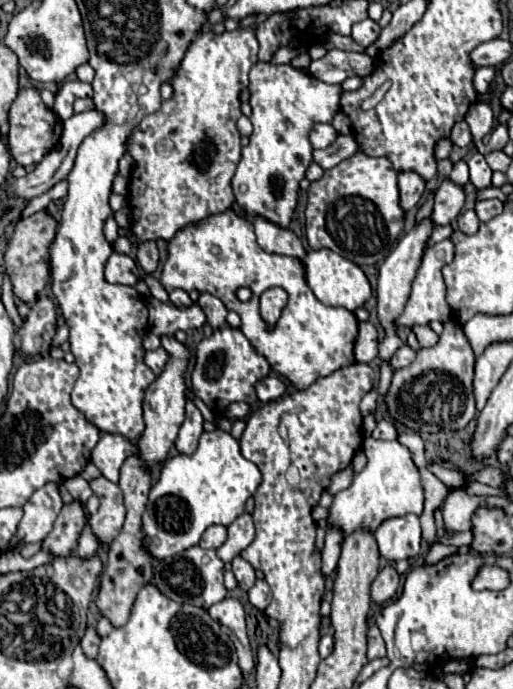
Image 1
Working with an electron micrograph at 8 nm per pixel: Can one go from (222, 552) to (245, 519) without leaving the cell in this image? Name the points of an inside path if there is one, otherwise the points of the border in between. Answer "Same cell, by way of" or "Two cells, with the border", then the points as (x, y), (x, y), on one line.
Same cell, by way of (249, 538)

